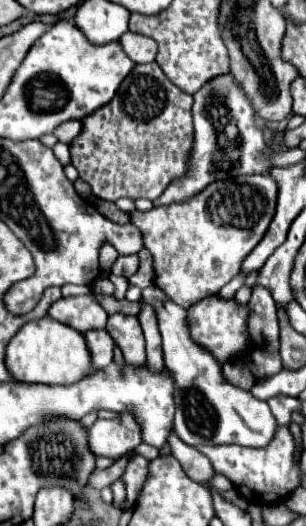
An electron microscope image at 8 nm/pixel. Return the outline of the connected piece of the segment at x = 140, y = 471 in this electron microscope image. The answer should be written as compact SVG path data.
M137 455L137 457L133 457L129 461L127 471L123 475L123 481L127 485L127 501L129 503L135 503L135 499L137 499L137 495L139 495L143 483L145 483L145 479L147 479L147 459Z

